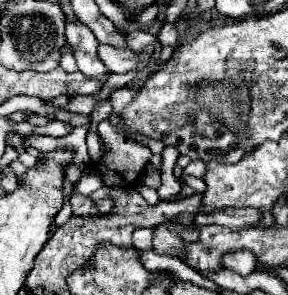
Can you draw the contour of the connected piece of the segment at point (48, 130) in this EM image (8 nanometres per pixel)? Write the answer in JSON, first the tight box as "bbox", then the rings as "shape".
{"bbox":[32,120,73,138],"shape":[[[54,120],[45,126],[34,127],[32,135],[51,136],[58,138],[71,133],[72,130],[73,126],[69,123]]]}

